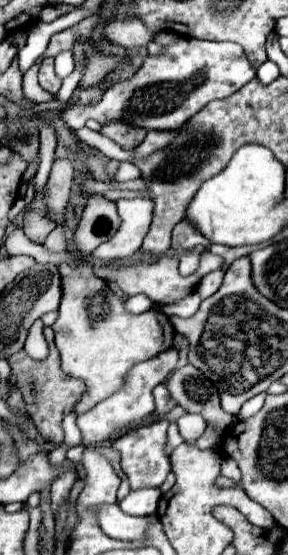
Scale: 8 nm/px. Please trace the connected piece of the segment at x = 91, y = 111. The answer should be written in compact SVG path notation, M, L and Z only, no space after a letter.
M179 35L173 43L165 45L159 55L145 55L141 69L131 79L107 89L97 105L69 107L61 111L59 117L71 129L85 127L89 117L99 123L123 119L143 129L179 129L209 101L229 97L251 79L255 79L255 69L251 69L251 63L239 45Z

